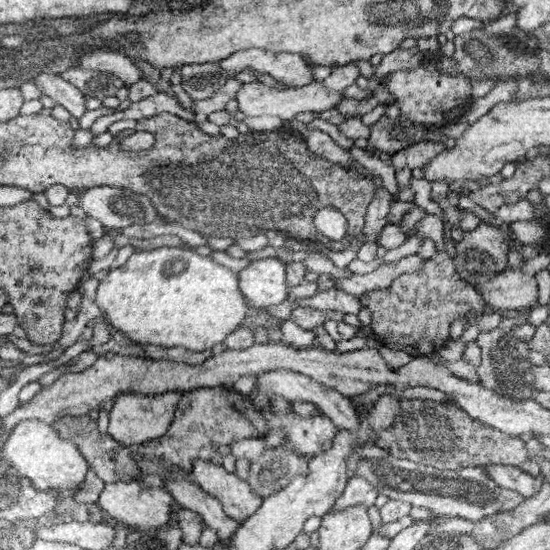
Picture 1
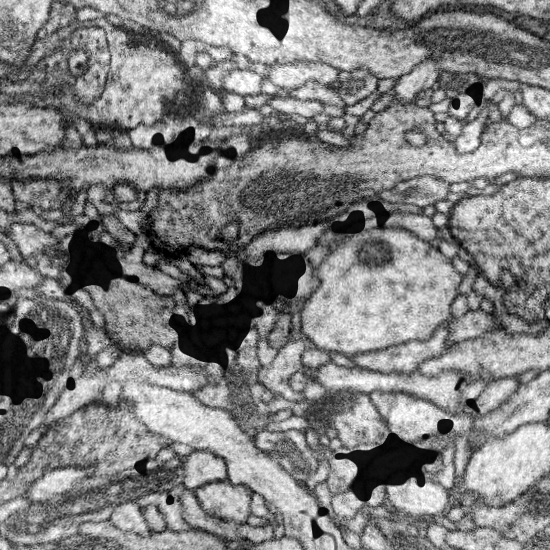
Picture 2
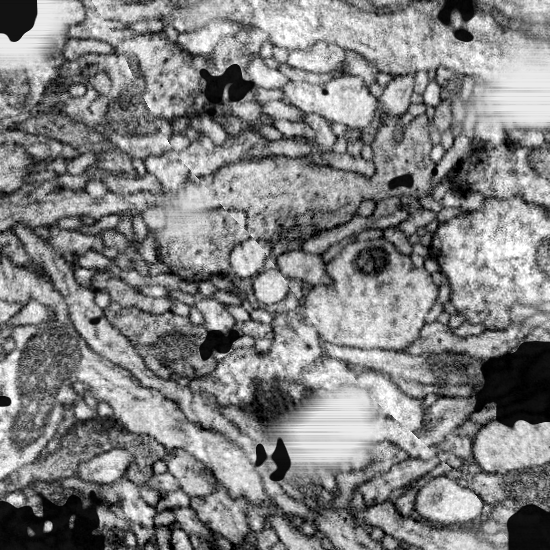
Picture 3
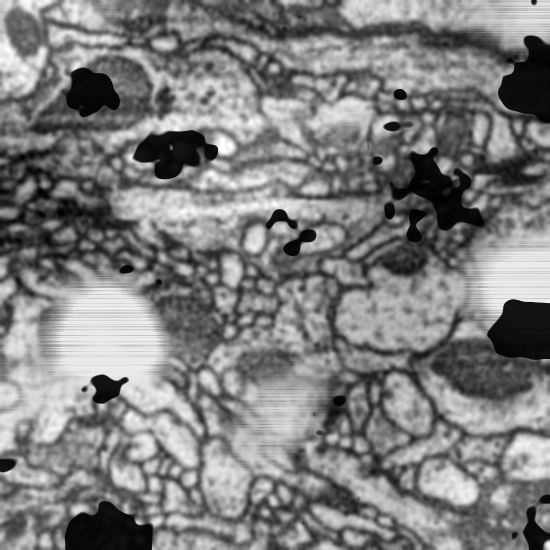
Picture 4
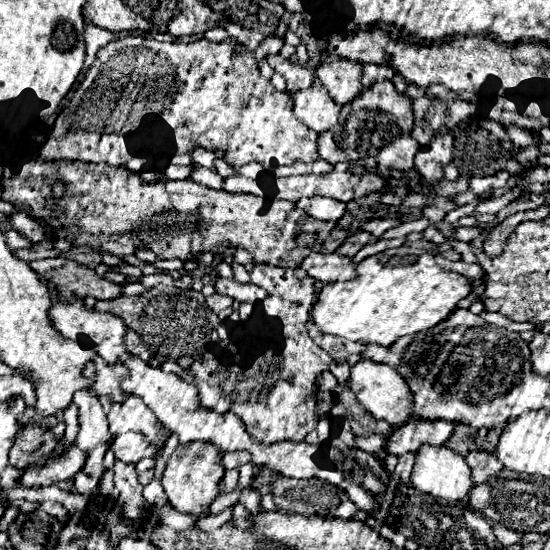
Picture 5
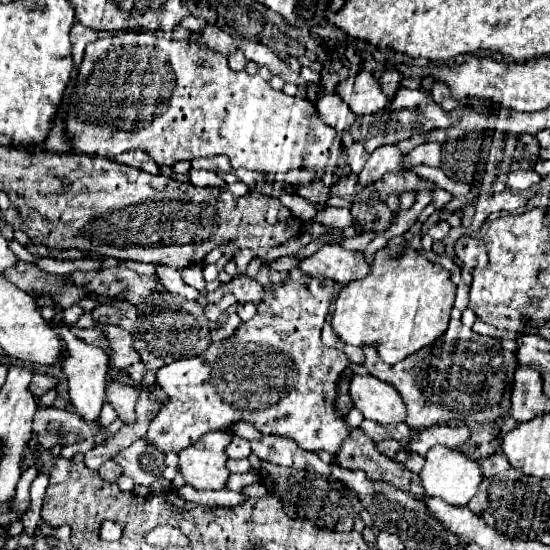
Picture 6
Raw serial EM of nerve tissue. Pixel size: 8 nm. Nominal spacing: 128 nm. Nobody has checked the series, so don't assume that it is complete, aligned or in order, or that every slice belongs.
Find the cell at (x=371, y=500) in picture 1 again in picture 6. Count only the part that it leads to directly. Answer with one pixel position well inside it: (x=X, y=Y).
(x=123, y=398)

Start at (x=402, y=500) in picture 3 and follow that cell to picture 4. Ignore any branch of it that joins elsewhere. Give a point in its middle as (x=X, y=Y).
(x=407, y=483)

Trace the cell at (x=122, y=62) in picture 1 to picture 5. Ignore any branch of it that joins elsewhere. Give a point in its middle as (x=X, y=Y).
(x=398, y=156)

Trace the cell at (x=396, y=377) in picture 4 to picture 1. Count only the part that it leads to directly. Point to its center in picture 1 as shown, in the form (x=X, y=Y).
(x=131, y=420)

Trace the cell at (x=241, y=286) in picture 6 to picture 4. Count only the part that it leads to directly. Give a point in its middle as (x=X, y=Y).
(x=251, y=301)

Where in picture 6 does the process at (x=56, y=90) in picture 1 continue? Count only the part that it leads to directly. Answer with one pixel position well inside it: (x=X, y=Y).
(x=430, y=154)

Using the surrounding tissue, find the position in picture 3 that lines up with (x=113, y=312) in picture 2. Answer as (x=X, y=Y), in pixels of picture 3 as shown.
(x=120, y=334)

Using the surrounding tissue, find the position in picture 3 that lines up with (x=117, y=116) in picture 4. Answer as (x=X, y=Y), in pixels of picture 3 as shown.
(x=147, y=130)

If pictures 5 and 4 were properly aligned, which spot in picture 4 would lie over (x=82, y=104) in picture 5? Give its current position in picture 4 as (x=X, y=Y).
(x=56, y=105)

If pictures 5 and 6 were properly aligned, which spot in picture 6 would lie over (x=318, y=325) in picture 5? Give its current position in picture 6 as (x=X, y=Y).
(x=332, y=337)

